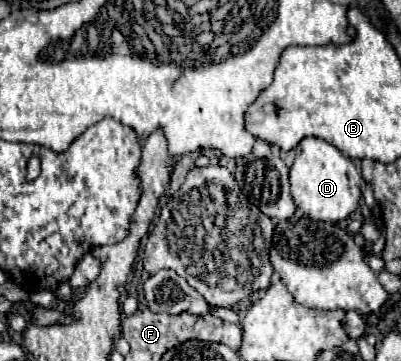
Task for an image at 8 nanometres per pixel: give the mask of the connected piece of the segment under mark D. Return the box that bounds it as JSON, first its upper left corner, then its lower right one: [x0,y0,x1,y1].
[291,138,363,222]

